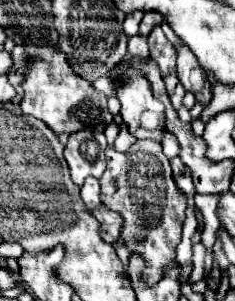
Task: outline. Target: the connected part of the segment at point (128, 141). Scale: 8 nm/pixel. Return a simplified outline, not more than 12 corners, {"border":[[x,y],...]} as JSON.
{"border":[[120,125],[120,133],[114,141],[118,151],[126,151],[136,139],[128,133],[126,125]]}

